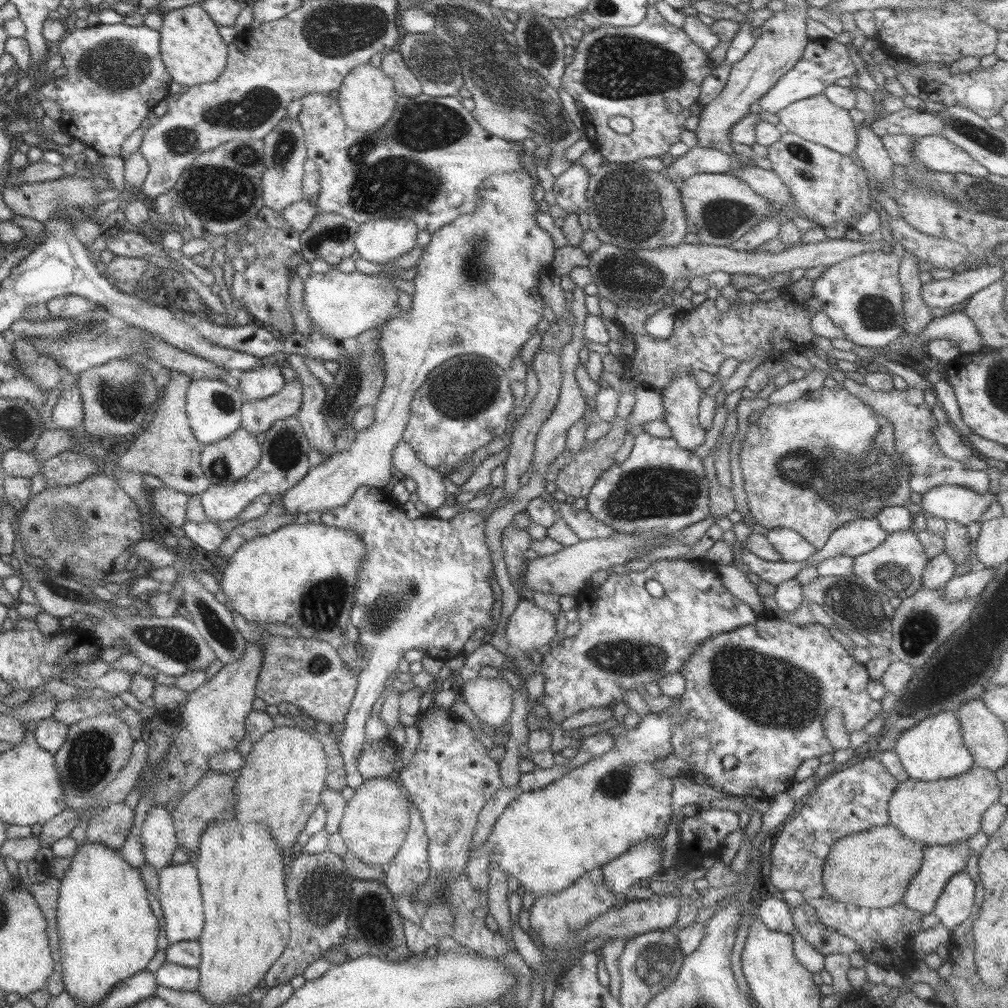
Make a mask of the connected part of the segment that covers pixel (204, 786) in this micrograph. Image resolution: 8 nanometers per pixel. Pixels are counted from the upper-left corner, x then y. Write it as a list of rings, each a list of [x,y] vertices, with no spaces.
[[[237,771],[229,772],[228,774],[205,772],[188,793],[183,793],[178,804],[170,812],[177,847],[181,846],[189,853],[189,862],[194,862],[195,860],[199,837],[203,833],[203,829],[207,827],[207,823],[211,823],[213,819],[231,817],[233,807],[232,791],[237,776]]]

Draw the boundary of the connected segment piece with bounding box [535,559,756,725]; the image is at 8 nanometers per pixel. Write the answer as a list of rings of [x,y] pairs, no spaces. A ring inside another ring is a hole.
[[[680,559],[657,560],[643,571],[609,574],[602,584],[589,588],[585,596],[589,598],[587,614],[585,608],[575,607],[579,623],[577,634],[570,638],[557,639],[550,651],[542,655],[541,663],[535,667],[544,679],[539,703],[547,710],[552,725],[587,708],[612,708],[612,704],[624,698],[628,689],[635,690],[637,684],[657,684],[663,675],[679,673],[683,661],[693,653],[698,644],[707,638],[752,624],[756,618],[750,606],[725,592],[716,574],[703,570],[693,561]],[[647,580],[657,580],[663,588],[663,596],[651,597],[644,587]]]

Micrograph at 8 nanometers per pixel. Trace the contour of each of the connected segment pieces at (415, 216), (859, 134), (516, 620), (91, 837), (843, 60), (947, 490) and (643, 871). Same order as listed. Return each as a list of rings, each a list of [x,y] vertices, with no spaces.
[[[309,94],[301,99],[300,112],[297,114],[297,122],[301,124],[301,134],[305,138],[305,155],[306,159],[311,160],[318,171],[319,177],[319,190],[313,204],[317,213],[333,213],[343,218],[352,220],[358,225],[365,221],[384,219],[384,218],[399,218],[400,216],[404,219],[409,219],[415,223],[417,230],[425,230],[425,232],[432,233],[433,231],[440,229],[441,226],[447,225],[457,218],[459,215],[465,215],[471,213],[477,205],[477,191],[481,187],[481,183],[485,178],[491,174],[501,174],[505,171],[519,171],[521,164],[519,159],[524,154],[524,150],[520,150],[514,146],[514,143],[505,142],[503,138],[497,138],[497,136],[491,136],[487,130],[483,130],[475,118],[471,116],[471,113],[467,111],[461,103],[460,98],[457,96],[453,97],[436,97],[431,98],[425,96],[425,94],[419,94],[413,98],[398,97],[395,102],[395,109],[391,113],[391,120],[387,121],[381,129],[377,129],[374,137],[370,140],[367,136],[364,136],[358,131],[348,129],[341,118],[338,104],[336,100],[333,100],[328,94]]]
[[[859,124],[856,132],[856,148],[853,159],[860,163],[864,173],[869,173],[879,184],[891,186],[891,173],[893,165],[881,145],[880,137],[873,132],[871,124]]]
[[[523,596],[517,602],[504,631],[509,648],[531,652],[556,639],[556,618]]]
[[[125,803],[108,804],[105,809],[87,818],[85,840],[118,850],[129,834],[133,819],[132,810]]]
[[[835,39],[808,42],[797,63],[756,101],[760,114],[772,119],[777,111],[785,108],[789,103],[819,95],[835,80],[845,77],[853,79],[855,73],[855,65],[851,63],[845,45],[839,44]]]
[[[941,485],[927,490],[919,506],[925,516],[967,527],[979,522],[994,501],[995,496],[989,492],[977,494],[963,486]]]
[[[653,837],[631,845],[625,853],[600,868],[603,883],[611,893],[630,897],[641,878],[649,878],[661,868],[661,852],[661,841]]]

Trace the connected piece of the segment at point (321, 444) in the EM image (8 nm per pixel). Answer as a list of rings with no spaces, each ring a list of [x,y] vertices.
[[[299,355],[288,356],[287,364],[294,370],[302,390],[302,399],[294,417],[302,428],[309,448],[319,449],[325,460],[336,452],[335,434],[329,431],[321,415],[321,404],[325,398],[326,388],[311,375],[303,361],[303,357]]]

